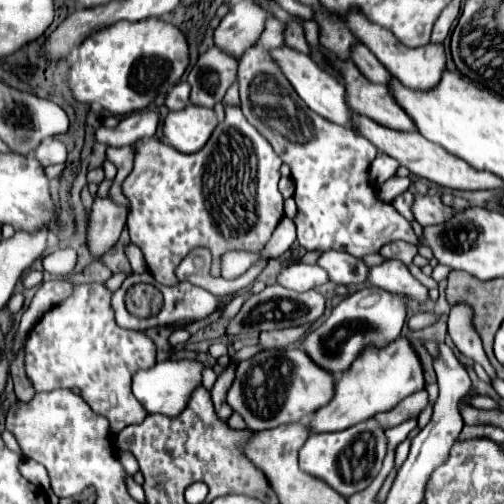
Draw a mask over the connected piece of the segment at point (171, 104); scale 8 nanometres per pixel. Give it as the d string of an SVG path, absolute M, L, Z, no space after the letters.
M179 82L165 98L165 106L169 110L183 110L189 104L189 84L187 82Z

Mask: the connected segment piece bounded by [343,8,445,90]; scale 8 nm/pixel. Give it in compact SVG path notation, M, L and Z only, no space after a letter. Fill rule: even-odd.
M353 8L351 12L347 12L343 16L343 20L351 28L351 32L355 34L355 38L359 42L363 42L385 64L385 68L395 78L399 78L405 86L415 88L415 90L429 90L435 84L439 84L441 72L445 68L445 48L443 48L443 44L427 44L423 48L407 48L407 46L403 46L393 36L393 32L389 32L387 28L377 26L371 20L367 20L367 16L363 16L363 12L359 12L359 8Z

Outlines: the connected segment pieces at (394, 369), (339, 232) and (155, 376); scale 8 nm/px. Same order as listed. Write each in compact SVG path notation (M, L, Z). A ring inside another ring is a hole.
M407 338L395 340L395 344L387 344L387 348L367 348L347 372L343 372L341 380L335 382L335 398L319 408L305 424L311 432L337 432L349 426L355 426L377 412L387 412L395 408L403 398L411 396L425 388L423 366L419 354L411 346Z
M277 18L267 20L265 32L257 44L239 60L237 82L241 112L247 122L271 142L273 150L291 168L291 178L295 182L293 198L297 202L297 216L293 218L297 242L305 250L341 250L355 258L379 252L383 244L395 240L417 246L419 238L411 224L395 212L393 204L383 204L367 180L367 168L377 156L377 148L367 138L347 132L347 128L339 128L339 124L331 124L323 120L323 116L311 112L269 56L273 46L283 44L283 28L285 26Z
M199 360L157 362L153 368L139 370L133 376L133 394L149 414L177 416L187 406L187 400L191 398L191 392L201 386L201 372L203 370L205 370L205 364L199 362Z

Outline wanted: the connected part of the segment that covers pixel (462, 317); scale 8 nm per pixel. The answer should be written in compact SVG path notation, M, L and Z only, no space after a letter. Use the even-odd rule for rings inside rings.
M453 304L449 314L449 336L461 354L471 358L473 362L479 362L487 370L487 374L495 378L495 370L483 352L475 326L471 324L471 308L467 308L467 304Z

